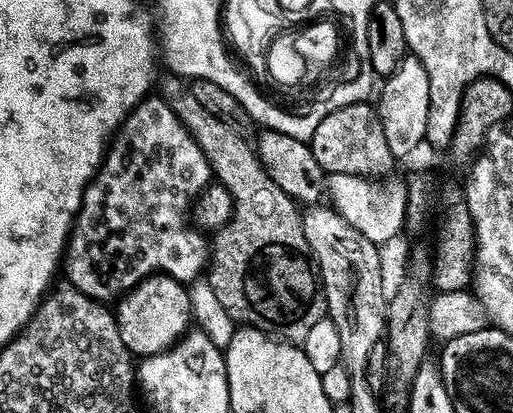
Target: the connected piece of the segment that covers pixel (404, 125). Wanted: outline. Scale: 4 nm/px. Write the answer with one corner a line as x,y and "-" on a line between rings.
407,54
403,62
399,62
397,71
384,81
381,93
375,99
375,107
379,114
379,122
383,122
383,134
387,138
387,146
391,146
394,158
409,156
420,144
426,143
427,114
431,86
427,82
427,70
423,70
423,62
412,54

